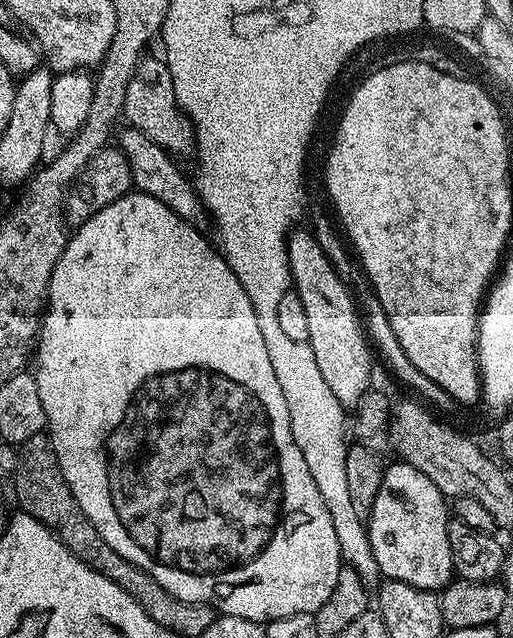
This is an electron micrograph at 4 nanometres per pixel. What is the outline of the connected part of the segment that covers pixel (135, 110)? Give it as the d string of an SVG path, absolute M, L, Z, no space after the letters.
M144 55L137 63L133 77L129 79L129 87L125 90L122 116L125 121L127 117L126 124L130 128L141 131L141 135L149 135L149 139L153 139L153 143L160 145L166 153L190 154L193 149L191 121L177 103L177 95L173 91L173 75L169 75L166 60L156 57Z

